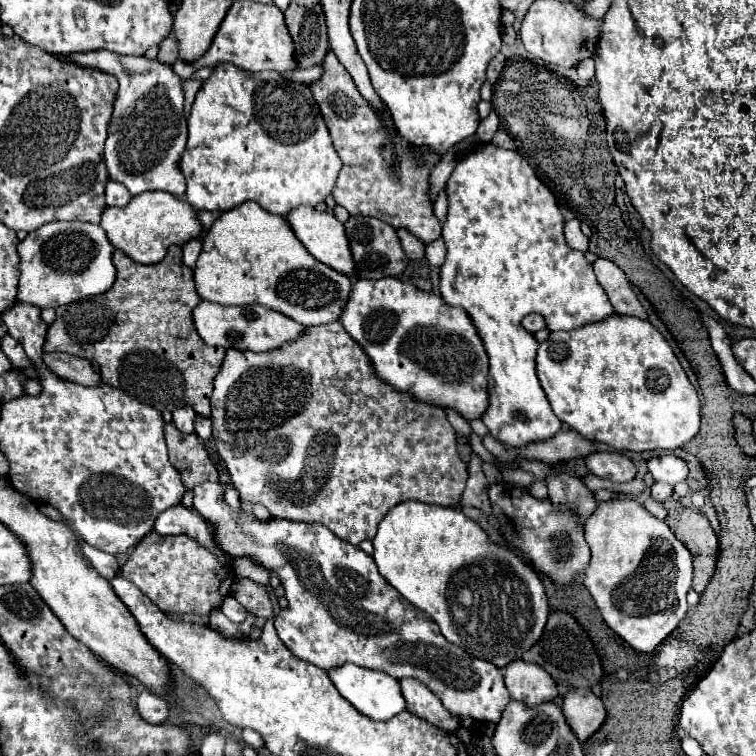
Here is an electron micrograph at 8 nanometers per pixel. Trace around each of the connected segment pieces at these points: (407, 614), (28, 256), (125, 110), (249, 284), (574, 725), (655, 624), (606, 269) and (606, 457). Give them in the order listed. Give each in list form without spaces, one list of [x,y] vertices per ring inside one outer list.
[[[202,483],[200,487],[196,487],[194,507],[202,517],[206,517],[214,525],[218,545],[226,555],[234,559],[252,559],[278,575],[284,587],[285,598],[288,599],[288,609],[280,611],[274,625],[278,637],[296,657],[310,661],[320,669],[330,669],[350,661],[360,667],[384,671],[394,679],[414,677],[422,681],[454,717],[472,717],[482,723],[500,721],[502,711],[510,703],[502,671],[496,665],[490,665],[488,661],[470,657],[464,649],[458,649],[456,645],[446,641],[438,627],[434,627],[430,615],[416,609],[398,591],[394,591],[390,583],[378,573],[374,559],[360,547],[340,541],[338,537],[334,537],[334,533],[330,533],[330,529],[322,525],[306,525],[274,517],[268,521],[258,521],[248,509],[234,511],[224,501],[220,483]]]
[[[54,221],[42,225],[18,243],[22,271],[18,301],[38,305],[40,309],[58,309],[78,299],[106,293],[116,277],[112,253],[114,247],[100,225],[82,221]]]
[[[112,51],[68,55],[78,65],[92,65],[116,75],[120,89],[114,101],[114,113],[108,127],[104,163],[110,179],[122,183],[132,195],[144,191],[166,191],[184,197],[186,179],[180,169],[180,157],[186,149],[186,119],[182,81],[174,77],[172,67],[146,57],[116,55]]]
[[[246,201],[230,213],[222,213],[202,235],[202,253],[194,269],[200,299],[220,305],[260,303],[300,325],[326,325],[338,321],[350,297],[352,279],[316,261],[294,237],[286,217],[264,211]]]
[[[574,689],[564,695],[562,711],[580,743],[592,737],[606,721],[604,703],[590,689]]]
[[[612,497],[608,501],[600,501],[598,509],[594,511],[594,517],[590,517],[584,527],[586,541],[592,551],[584,585],[596,601],[606,625],[636,651],[652,653],[668,637],[668,633],[676,629],[676,625],[688,611],[686,593],[692,585],[690,551],[674,537],[674,533],[664,521],[656,519],[650,511],[646,511],[642,503],[630,497]]]
[[[600,257],[592,263],[592,267],[594,267],[594,273],[598,277],[598,283],[604,287],[616,313],[620,313],[620,315],[626,313],[632,317],[646,319],[646,311],[642,309],[632,285],[628,283],[624,271],[618,265]]]
[[[596,451],[590,457],[584,457],[584,465],[590,473],[614,483],[632,481],[636,475],[634,463],[618,451]]]

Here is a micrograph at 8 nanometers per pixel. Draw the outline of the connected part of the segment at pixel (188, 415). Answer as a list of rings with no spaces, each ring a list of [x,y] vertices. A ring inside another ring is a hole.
[[[192,407],[174,409],[172,417],[174,417],[174,419],[172,419],[174,425],[176,425],[182,433],[194,433],[194,417],[196,417],[196,413],[194,413]]]

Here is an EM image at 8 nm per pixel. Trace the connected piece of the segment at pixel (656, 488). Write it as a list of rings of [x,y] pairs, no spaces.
[[[654,483],[650,487],[650,491],[656,501],[664,501],[664,499],[668,499],[672,495],[672,487],[666,485],[666,483]]]

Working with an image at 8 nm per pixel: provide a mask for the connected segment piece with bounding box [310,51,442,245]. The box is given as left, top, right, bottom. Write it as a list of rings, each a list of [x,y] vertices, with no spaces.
[[[332,51],[326,53],[322,79],[312,83],[310,87],[332,135],[332,143],[344,163],[336,187],[332,191],[336,203],[346,207],[350,215],[370,215],[386,221],[394,229],[404,227],[414,233],[424,245],[438,239],[442,225],[434,217],[432,201],[428,199],[428,175],[440,159],[434,155],[426,155],[424,165],[418,169],[418,165],[408,157],[408,145],[402,141],[400,135],[396,135],[392,147],[400,157],[400,165],[396,171],[392,171],[392,153],[386,147],[388,133],[382,131],[382,121],[372,113],[370,105],[358,93],[350,73],[344,69],[344,65],[336,59]]]

